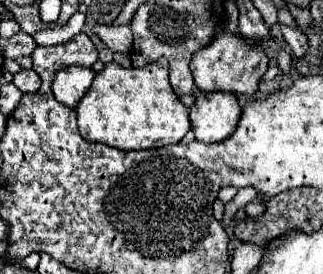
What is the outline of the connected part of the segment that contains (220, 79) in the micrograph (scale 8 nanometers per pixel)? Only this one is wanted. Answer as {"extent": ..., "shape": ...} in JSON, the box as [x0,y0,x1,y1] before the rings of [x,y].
{"extent":[191,28,267,98],"shape":[[[219,28],[215,40],[207,46],[207,48],[201,48],[193,60],[191,60],[191,72],[193,72],[193,80],[195,80],[195,86],[203,92],[203,94],[209,94],[209,92],[231,92],[235,94],[237,98],[251,98],[255,92],[257,92],[257,86],[259,86],[259,80],[263,78],[263,74],[267,72],[267,54],[261,50],[261,46],[257,44],[247,44],[241,36],[233,36],[229,30],[223,30]]]}

